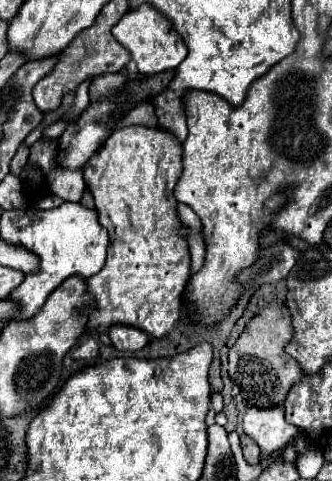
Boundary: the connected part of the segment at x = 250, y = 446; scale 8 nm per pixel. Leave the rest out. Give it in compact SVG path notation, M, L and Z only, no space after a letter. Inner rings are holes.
M242 436L240 444L242 444L242 450L244 450L246 462L248 464L258 464L260 462L260 448L258 448L258 444L252 438L248 438L248 436Z

